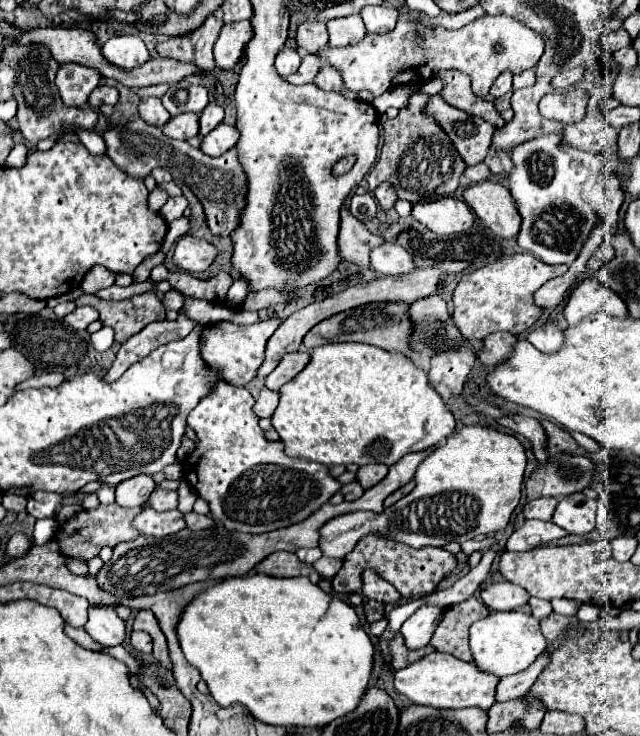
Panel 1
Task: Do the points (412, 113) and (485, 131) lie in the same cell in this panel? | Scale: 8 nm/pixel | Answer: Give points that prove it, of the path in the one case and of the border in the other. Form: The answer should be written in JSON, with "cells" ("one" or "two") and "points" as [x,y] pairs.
{"cells":"two","points":[[426,94],[425,114],[429,118],[433,118],[444,130],[444,133],[448,134],[448,137],[455,145],[456,151],[462,156],[467,166]]}

